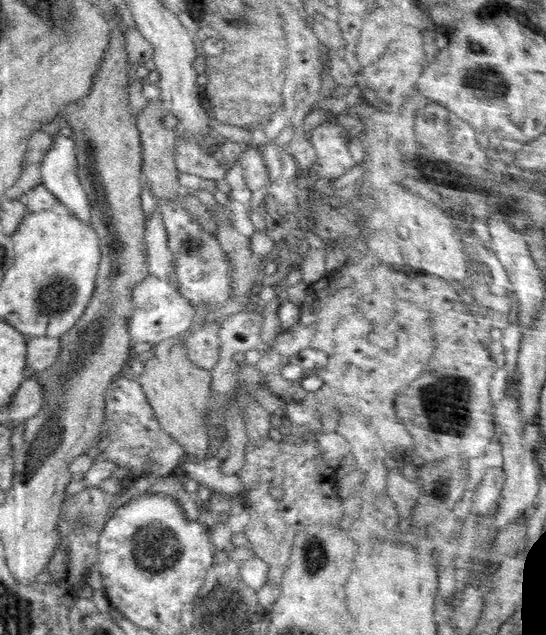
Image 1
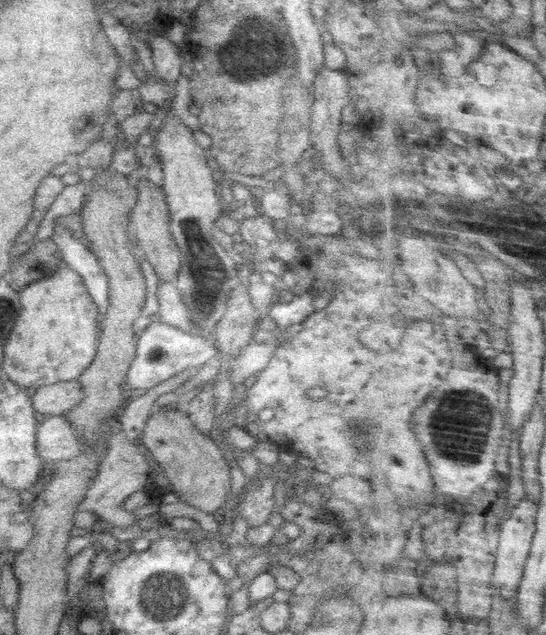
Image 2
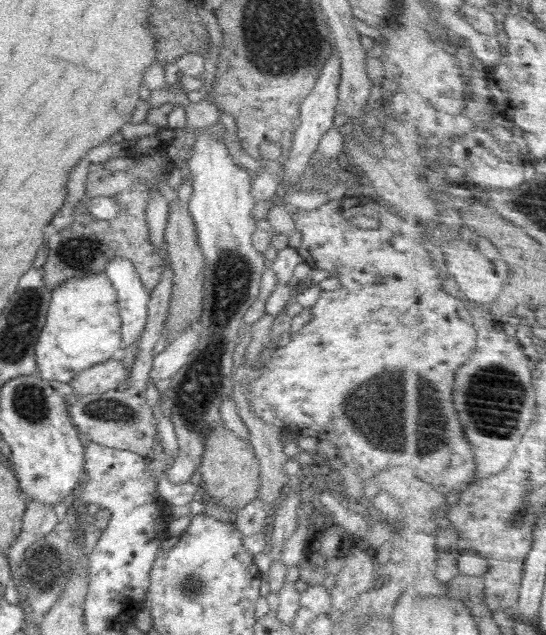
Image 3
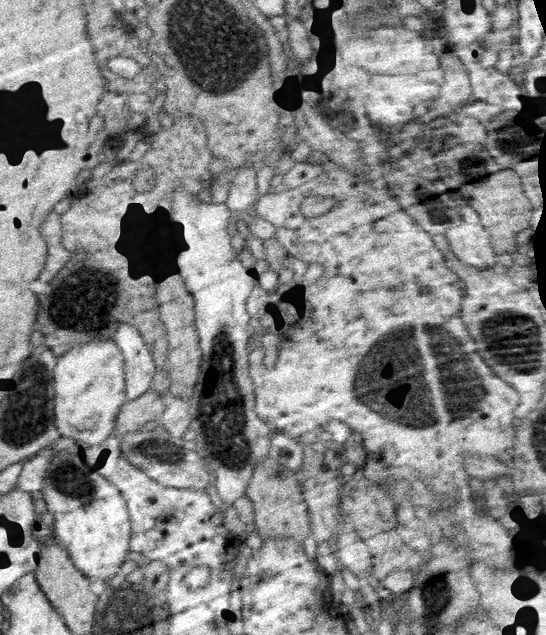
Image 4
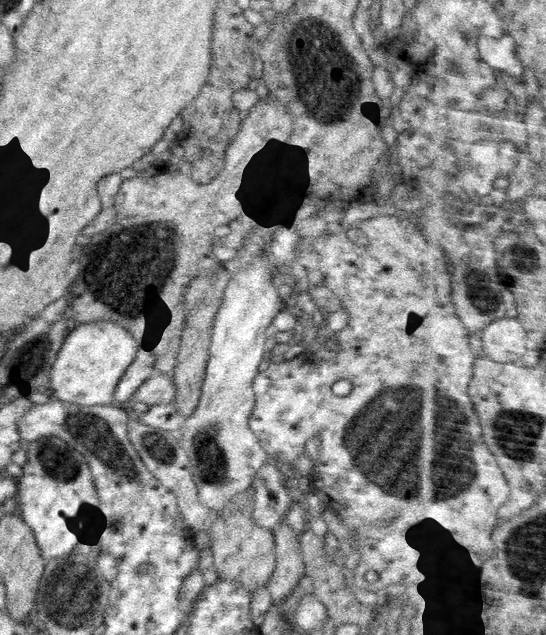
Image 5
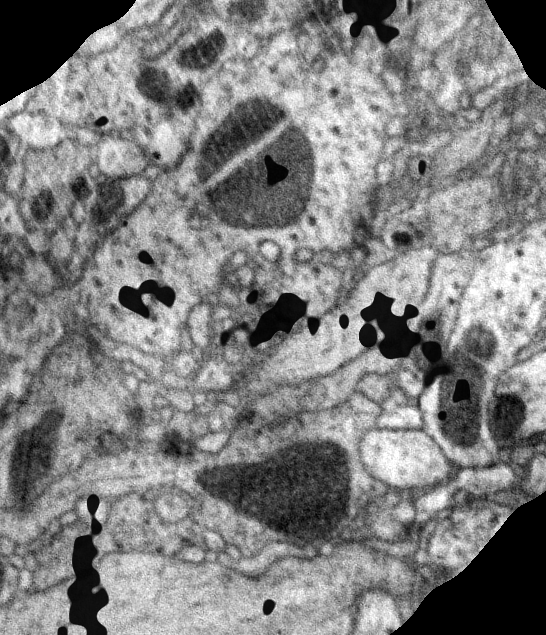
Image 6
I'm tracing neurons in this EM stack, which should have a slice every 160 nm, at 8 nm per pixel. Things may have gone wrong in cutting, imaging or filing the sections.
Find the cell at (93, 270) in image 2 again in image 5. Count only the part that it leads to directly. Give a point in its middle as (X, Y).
(144, 368)

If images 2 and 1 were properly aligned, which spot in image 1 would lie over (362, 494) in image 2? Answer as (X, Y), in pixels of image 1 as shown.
(351, 465)

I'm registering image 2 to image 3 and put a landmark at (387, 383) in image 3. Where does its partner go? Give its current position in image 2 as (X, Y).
(359, 405)

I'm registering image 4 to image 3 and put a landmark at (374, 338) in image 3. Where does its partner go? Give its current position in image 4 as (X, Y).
(376, 311)

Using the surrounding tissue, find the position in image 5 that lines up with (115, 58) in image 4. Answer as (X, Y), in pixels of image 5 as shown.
(219, 46)

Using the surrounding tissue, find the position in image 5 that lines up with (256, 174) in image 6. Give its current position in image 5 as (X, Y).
(405, 441)

